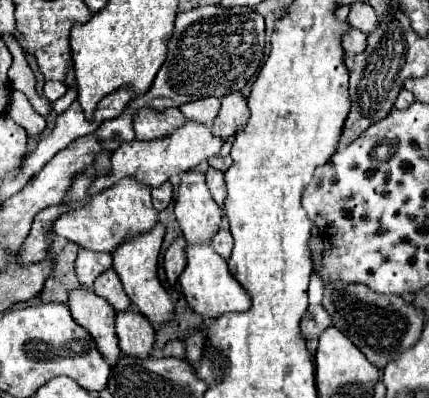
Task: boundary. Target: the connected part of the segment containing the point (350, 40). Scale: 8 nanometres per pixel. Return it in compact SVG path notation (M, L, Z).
M349 28L345 34L343 34L343 40L341 40L341 46L347 54L353 54L353 52L363 52L365 50L365 34L361 30L355 30L355 28Z

